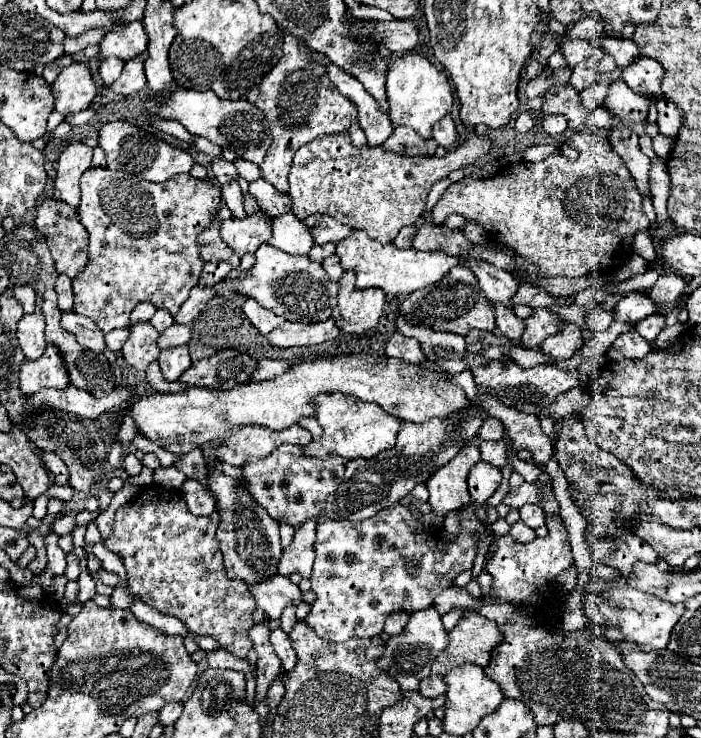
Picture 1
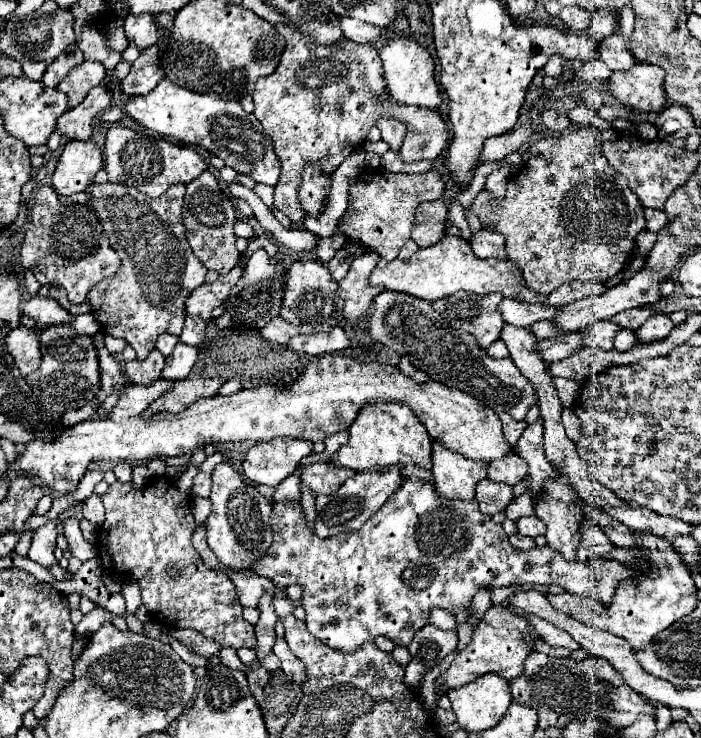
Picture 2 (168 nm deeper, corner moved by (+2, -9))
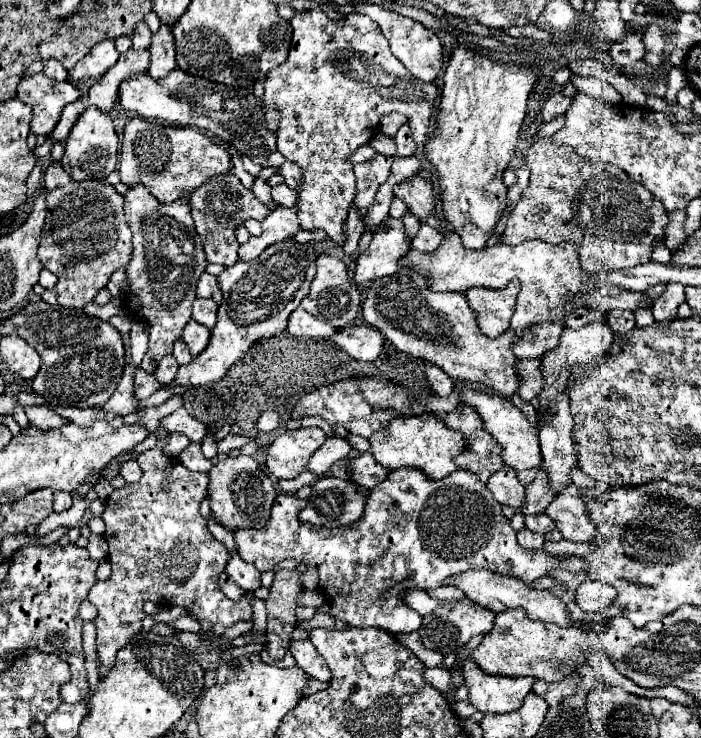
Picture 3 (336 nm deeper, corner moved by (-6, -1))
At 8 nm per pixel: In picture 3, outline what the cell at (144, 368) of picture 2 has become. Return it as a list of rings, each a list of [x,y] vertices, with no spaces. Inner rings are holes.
[[[164,356],[164,360],[158,364],[154,376],[158,378],[158,382],[168,384],[168,382],[174,380],[176,372],[178,372],[178,362],[176,362],[176,358],[174,358],[174,356]]]

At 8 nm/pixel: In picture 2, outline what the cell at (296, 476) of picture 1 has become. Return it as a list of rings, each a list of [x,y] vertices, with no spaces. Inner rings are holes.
[[[308,464],[308,466],[298,466],[296,470],[300,474],[300,484],[308,486],[308,490],[312,492],[312,496],[320,496],[320,494],[334,494],[340,484],[344,484],[344,480],[348,476],[352,476],[352,470],[346,468],[332,468],[332,464]]]

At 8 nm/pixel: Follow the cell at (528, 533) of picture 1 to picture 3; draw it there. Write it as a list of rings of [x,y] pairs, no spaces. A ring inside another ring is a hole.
[[[522,528],[522,530],[518,532],[518,544],[520,544],[522,548],[528,548],[528,550],[542,548],[544,536],[540,536],[540,534],[536,534],[536,532],[530,532],[530,530]]]

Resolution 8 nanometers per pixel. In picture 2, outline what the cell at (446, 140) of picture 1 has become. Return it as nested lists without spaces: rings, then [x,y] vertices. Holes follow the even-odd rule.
[[[278,24],[278,32],[286,38],[286,48],[278,68],[256,82],[254,116],[274,142],[274,152],[280,160],[280,178],[274,186],[274,208],[284,212],[294,226],[304,228],[300,204],[296,200],[296,188],[300,184],[300,172],[306,164],[320,164],[324,172],[334,172],[350,152],[362,144],[380,116],[396,116],[408,126],[406,140],[400,148],[404,162],[436,158],[448,144],[448,128],[438,112],[426,112],[424,108],[396,108],[388,100],[384,88],[382,64],[378,50],[372,44],[356,44],[346,40],[344,44],[308,48],[308,42],[290,24]]]

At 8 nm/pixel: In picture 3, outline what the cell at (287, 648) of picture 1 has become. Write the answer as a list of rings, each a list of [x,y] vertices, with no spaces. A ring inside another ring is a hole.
[[[302,640],[302,642],[290,642],[290,652],[296,658],[296,664],[308,672],[312,678],[320,680],[320,682],[330,682],[332,672],[326,664],[326,660],[320,656],[320,652],[312,646],[310,640]]]

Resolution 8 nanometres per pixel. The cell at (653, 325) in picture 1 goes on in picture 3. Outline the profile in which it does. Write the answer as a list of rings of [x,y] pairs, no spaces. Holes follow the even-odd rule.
[[[668,284],[666,290],[654,300],[652,314],[656,322],[662,320],[676,320],[678,318],[678,306],[684,302],[684,286],[682,284]]]

